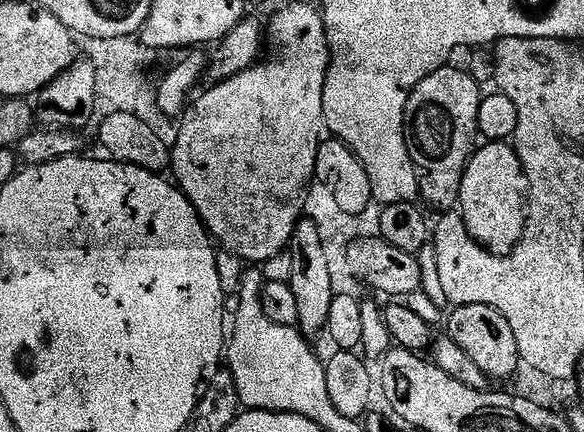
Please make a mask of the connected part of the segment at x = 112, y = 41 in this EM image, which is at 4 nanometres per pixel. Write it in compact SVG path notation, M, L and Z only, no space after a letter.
M137 37L131 38L88 38L85 46L90 48L87 57L96 65L95 102L92 121L101 124L114 114L136 114L145 124L151 126L153 133L170 149L178 144L179 123L162 112L153 93L144 88L142 66L152 57L152 51Z

